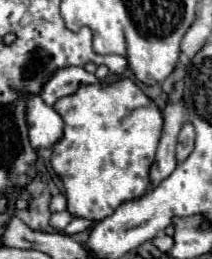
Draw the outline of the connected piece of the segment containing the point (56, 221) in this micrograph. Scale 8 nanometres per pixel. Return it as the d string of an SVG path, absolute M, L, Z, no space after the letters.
M69 211L53 213L53 217L51 217L51 227L57 229L57 231L63 231L63 229L69 225L71 219L73 219L73 215L69 215Z

